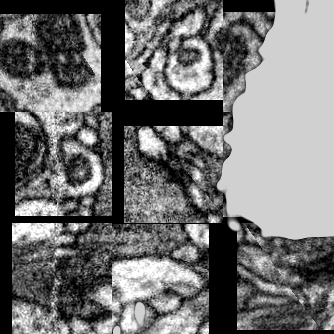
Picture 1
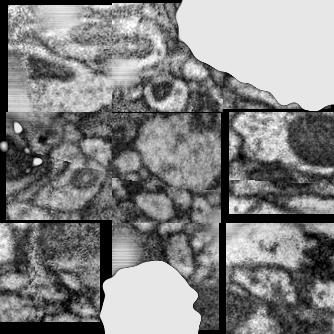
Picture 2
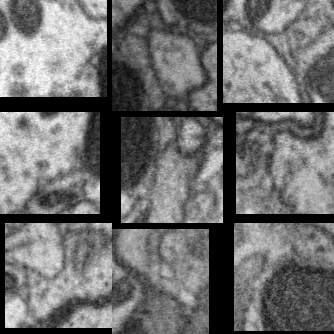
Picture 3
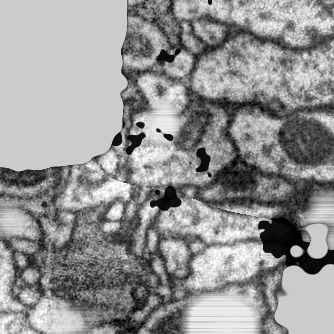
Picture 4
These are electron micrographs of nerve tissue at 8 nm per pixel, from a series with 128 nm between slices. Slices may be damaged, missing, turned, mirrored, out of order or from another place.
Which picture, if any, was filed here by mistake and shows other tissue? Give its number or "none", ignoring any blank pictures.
3

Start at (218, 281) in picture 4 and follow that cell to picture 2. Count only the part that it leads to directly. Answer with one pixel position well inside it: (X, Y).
(264, 239)

